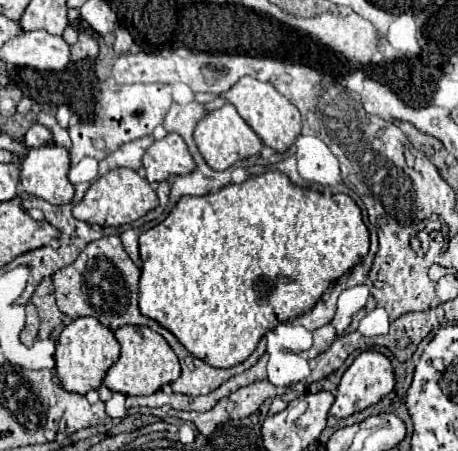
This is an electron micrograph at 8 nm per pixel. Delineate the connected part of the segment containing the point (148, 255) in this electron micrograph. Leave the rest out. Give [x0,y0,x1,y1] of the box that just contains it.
[140,172,370,368]

